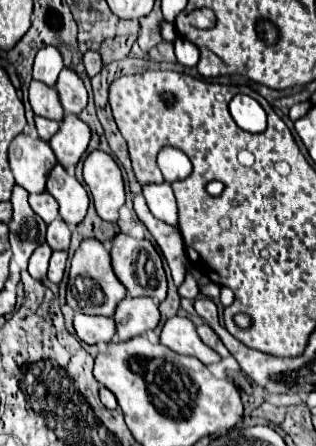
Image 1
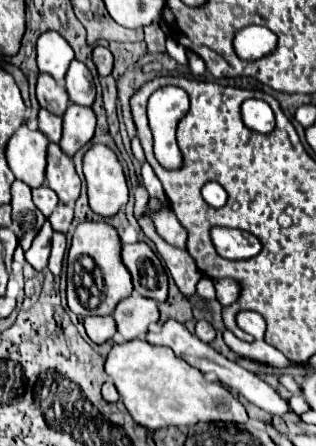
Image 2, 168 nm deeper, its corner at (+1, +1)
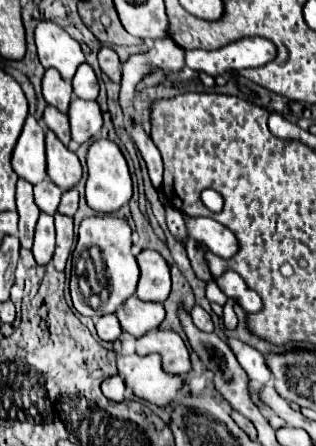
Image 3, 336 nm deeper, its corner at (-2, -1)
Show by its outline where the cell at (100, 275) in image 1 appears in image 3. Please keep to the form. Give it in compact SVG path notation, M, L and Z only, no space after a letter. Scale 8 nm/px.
M115 216L85 218L77 232L77 248L73 252L71 300L79 314L99 318L113 314L127 298L135 294L139 280L139 266L131 254L131 228L125 220Z

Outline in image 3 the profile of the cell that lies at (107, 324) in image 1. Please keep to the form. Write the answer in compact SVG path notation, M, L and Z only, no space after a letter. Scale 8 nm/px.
M107 314L107 316L101 316L97 322L95 322L95 328L97 328L97 334L101 340L105 342L113 342L119 338L121 334L121 326L119 326L119 320L115 314Z

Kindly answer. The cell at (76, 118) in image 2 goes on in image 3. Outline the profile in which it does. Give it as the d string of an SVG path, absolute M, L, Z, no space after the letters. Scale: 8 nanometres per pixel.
M73 98L67 116L71 122L71 140L77 146L93 138L99 132L99 128L103 126L103 118L101 118L101 110L97 102Z

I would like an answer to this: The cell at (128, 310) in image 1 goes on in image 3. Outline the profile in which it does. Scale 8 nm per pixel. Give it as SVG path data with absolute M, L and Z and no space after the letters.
M131 296L127 302L123 302L123 306L119 306L117 318L125 332L139 338L163 322L165 310L163 304L143 302L137 296Z

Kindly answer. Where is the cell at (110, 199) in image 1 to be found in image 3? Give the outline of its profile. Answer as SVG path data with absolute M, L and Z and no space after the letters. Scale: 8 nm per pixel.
M95 140L87 152L87 184L85 196L89 208L101 214L117 212L125 202L131 200L131 176L127 162L119 150L119 146L111 140Z

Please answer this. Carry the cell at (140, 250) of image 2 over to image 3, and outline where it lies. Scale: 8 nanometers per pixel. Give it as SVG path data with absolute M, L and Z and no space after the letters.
M143 250L137 254L141 278L137 284L137 296L151 302L165 302L171 292L169 266L155 250Z

